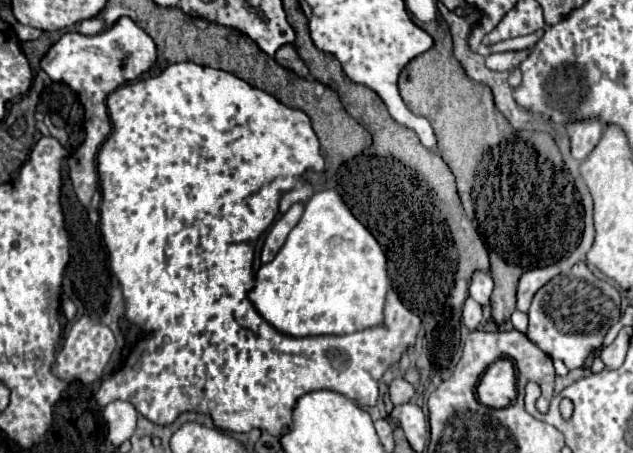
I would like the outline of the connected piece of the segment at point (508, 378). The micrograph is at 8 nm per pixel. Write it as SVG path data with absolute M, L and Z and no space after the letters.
M506 357L494 361L480 377L476 385L478 401L486 407L508 407L516 399L516 369Z

